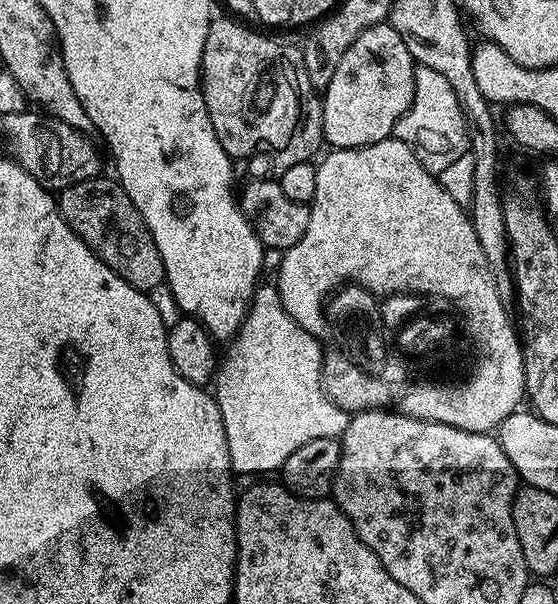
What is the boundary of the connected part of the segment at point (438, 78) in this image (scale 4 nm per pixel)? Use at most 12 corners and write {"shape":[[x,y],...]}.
{"shape":[[417,66],[410,110],[392,135],[431,175],[468,153],[459,99]]}

